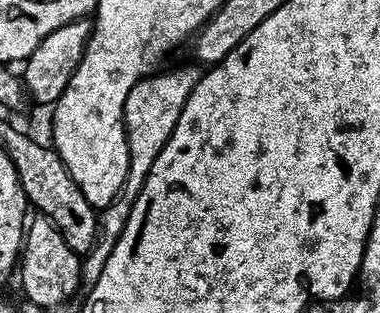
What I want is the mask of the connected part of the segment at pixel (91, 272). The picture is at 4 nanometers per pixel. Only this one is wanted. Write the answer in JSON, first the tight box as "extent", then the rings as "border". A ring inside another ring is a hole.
{"extent":[81,64,203,292],"border":[[[197,64],[193,66],[177,66],[174,70],[162,69],[144,78],[140,78],[127,92],[125,101],[125,135],[129,145],[129,171],[127,180],[120,187],[121,199],[113,202],[104,211],[100,211],[97,219],[97,235],[95,244],[91,252],[84,255],[81,264],[81,290],[88,292],[93,289],[93,285],[99,280],[99,275],[103,273],[103,267],[107,264],[107,256],[115,248],[123,228],[127,224],[129,209],[133,206],[133,201],[137,199],[137,193],[147,180],[147,172],[151,172],[151,164],[155,164],[155,156],[167,144],[171,132],[175,132],[175,124],[179,124],[179,116],[195,88],[195,84],[203,73],[202,67]]]}

